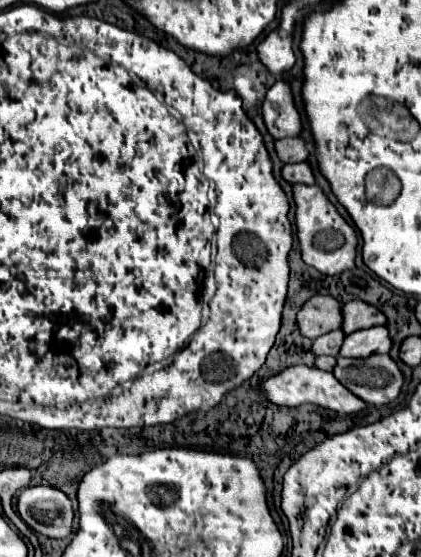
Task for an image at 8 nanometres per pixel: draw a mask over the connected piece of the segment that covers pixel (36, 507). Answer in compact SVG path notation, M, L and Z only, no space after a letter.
M29 486L17 500L19 516L35 532L49 538L67 538L73 530L71 498L53 486Z

